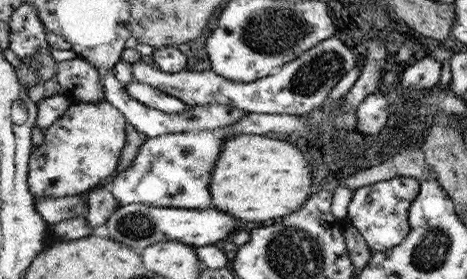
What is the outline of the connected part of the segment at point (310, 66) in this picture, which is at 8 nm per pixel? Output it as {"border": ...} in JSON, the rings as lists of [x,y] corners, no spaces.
{"border":[[[336,37],[326,38],[309,52],[282,66],[275,74],[246,84],[224,78],[213,70],[164,72],[147,59],[130,65],[134,80],[157,88],[187,105],[230,104],[234,108],[256,114],[300,115],[323,104],[328,92],[356,65],[356,56],[342,40]]]}

